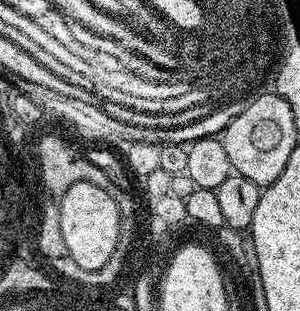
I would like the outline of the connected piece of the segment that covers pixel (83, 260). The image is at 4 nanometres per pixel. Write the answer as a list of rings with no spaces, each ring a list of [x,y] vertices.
[[[72,183],[72,187],[68,187],[68,191],[57,198],[56,204],[60,211],[60,235],[64,239],[66,257],[88,272],[96,272],[104,267],[120,246],[121,215],[116,207],[116,199],[112,199],[102,185]]]

